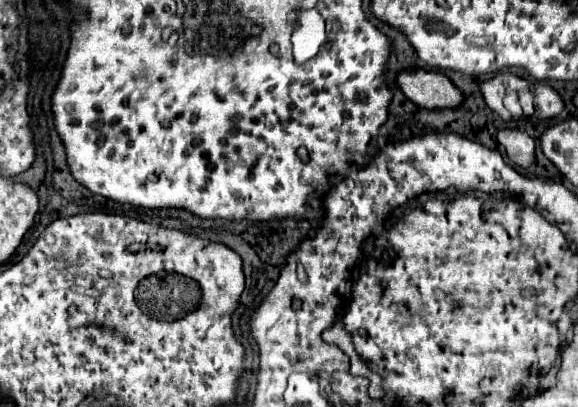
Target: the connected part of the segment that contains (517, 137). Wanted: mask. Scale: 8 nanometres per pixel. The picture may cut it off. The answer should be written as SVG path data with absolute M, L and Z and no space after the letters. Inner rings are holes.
M498 128L496 138L506 148L508 158L514 164L528 168L534 162L534 140L526 132L514 128Z

